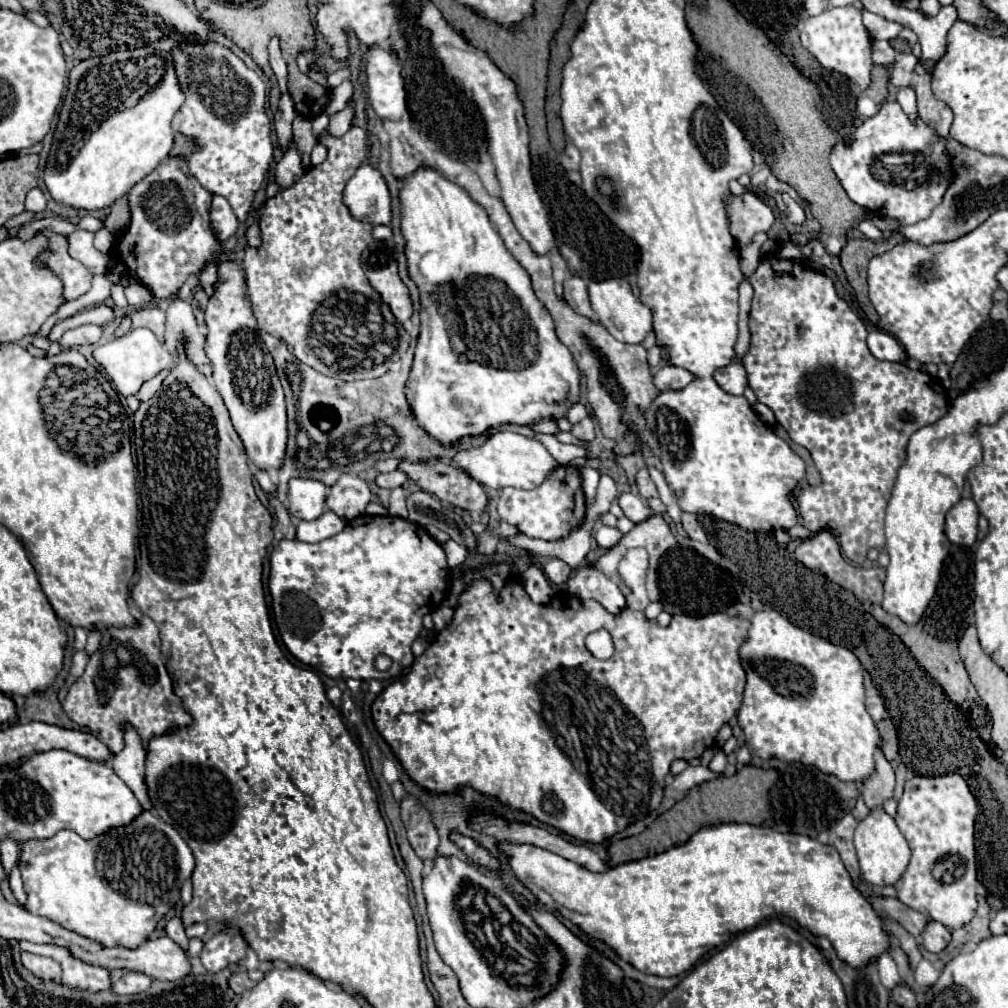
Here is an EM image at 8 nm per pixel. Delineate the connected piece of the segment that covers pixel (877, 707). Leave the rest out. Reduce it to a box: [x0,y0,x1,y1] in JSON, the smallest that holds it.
[864,676,886,722]

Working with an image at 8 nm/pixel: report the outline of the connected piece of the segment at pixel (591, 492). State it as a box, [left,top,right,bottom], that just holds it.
[582,468,600,504]

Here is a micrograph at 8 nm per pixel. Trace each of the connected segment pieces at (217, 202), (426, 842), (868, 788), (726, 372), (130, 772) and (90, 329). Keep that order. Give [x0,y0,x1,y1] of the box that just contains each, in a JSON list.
[[210,196,238,244],[400,796,438,860],[862,748,894,808],[716,360,748,394],[112,726,152,810],[60,324,102,348]]

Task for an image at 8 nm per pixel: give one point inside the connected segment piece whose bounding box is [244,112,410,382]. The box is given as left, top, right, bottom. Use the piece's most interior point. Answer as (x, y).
(307, 288)

